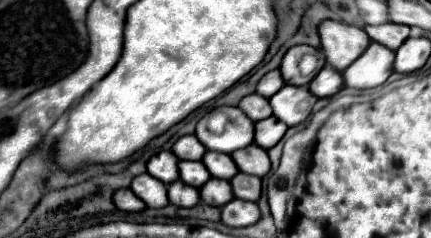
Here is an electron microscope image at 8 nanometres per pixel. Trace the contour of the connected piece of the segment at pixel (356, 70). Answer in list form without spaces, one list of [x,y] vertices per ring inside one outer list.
[[[372,42],[372,46],[368,46],[366,52],[342,72],[344,84],[356,90],[376,88],[388,80],[392,64],[394,52],[386,50],[386,46],[378,46],[378,42]]]

